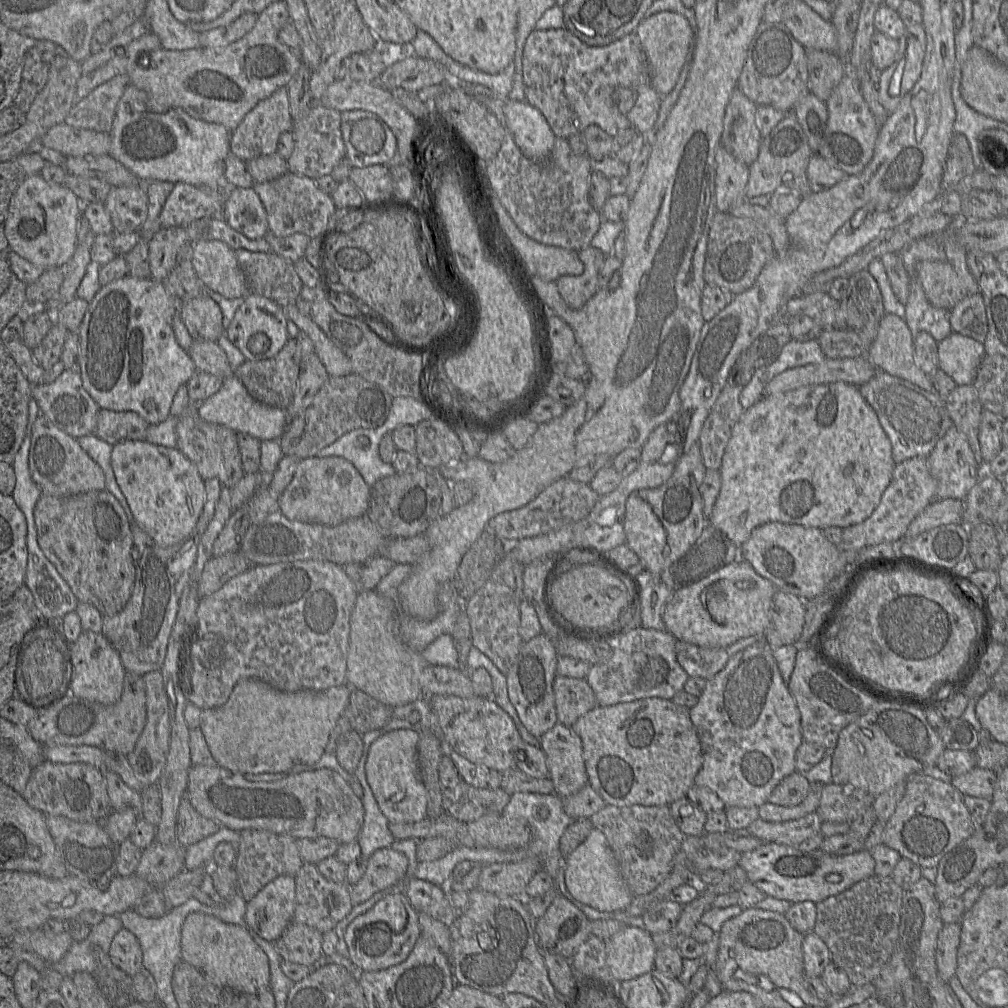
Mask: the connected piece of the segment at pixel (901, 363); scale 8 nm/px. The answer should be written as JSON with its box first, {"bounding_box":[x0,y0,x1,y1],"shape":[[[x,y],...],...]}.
{"bounding_box":[867,314,934,391],"shape":[[[885,314],[878,323],[876,336],[870,345],[867,356],[877,371],[907,380],[926,391],[934,391],[931,377],[926,375],[915,363],[914,339],[904,319],[894,314]]]}

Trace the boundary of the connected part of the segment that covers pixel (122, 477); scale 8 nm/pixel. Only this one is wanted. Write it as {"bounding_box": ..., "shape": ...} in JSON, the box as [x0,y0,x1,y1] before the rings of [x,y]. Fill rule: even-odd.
{"bounding_box":[111,440,205,547],"shape":[[[127,440],[112,448],[111,465],[134,522],[160,547],[171,547],[191,535],[205,503],[204,479],[178,448]]]}

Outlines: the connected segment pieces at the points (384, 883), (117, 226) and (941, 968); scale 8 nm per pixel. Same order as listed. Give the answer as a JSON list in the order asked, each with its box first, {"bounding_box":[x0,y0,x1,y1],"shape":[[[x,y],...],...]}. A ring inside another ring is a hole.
[{"bounding_box":[350,847,408,905],"shape":[[[391,847],[378,849],[368,859],[361,880],[350,886],[352,904],[360,905],[384,890],[399,889],[403,885],[407,869],[408,859],[403,853]]]},{"bounding_box":[103,183,148,233],"shape":[[[146,183],[112,187],[103,204],[114,233],[139,232],[148,215]]]},{"bounding_box":[936,923,961,982],"shape":[[[961,923],[943,924],[936,945],[936,966],[941,979],[949,982],[956,973]]]}]

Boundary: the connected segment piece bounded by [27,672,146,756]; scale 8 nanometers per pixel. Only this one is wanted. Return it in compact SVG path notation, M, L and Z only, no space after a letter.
M126 673L120 699L113 705L103 705L71 693L58 699L47 708L38 711L37 716L27 725L34 740L43 746L89 745L105 752L127 756L146 725L146 693L142 675Z

